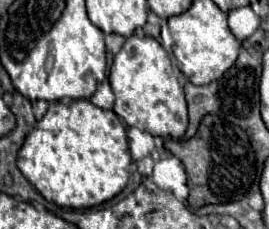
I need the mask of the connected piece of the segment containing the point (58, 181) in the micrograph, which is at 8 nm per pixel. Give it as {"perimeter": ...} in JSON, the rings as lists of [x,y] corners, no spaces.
{"perimeter":[[[86,99],[50,103],[46,115],[34,125],[18,151],[22,175],[42,197],[72,209],[96,207],[118,195],[130,179],[130,163],[126,127],[120,117]]]}

